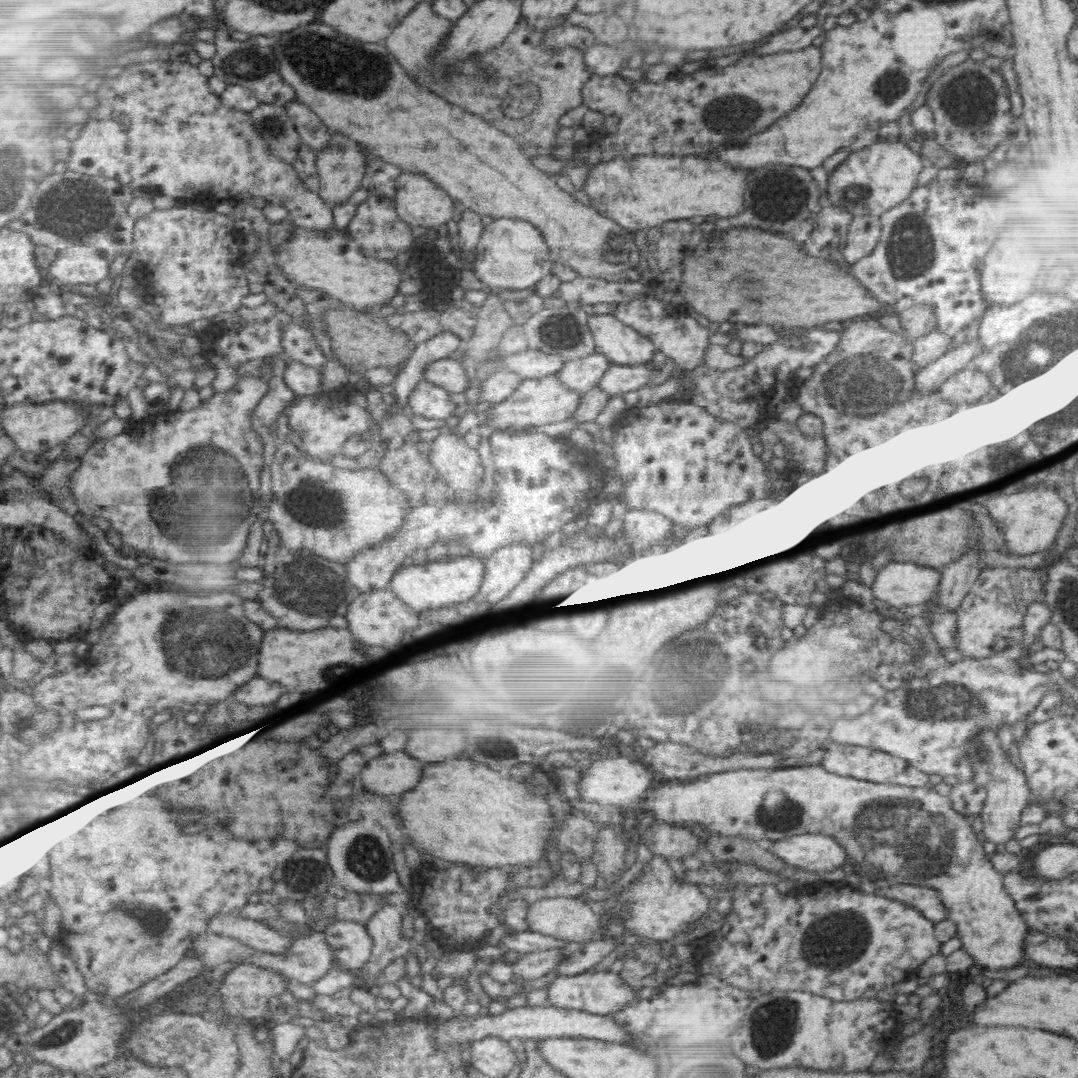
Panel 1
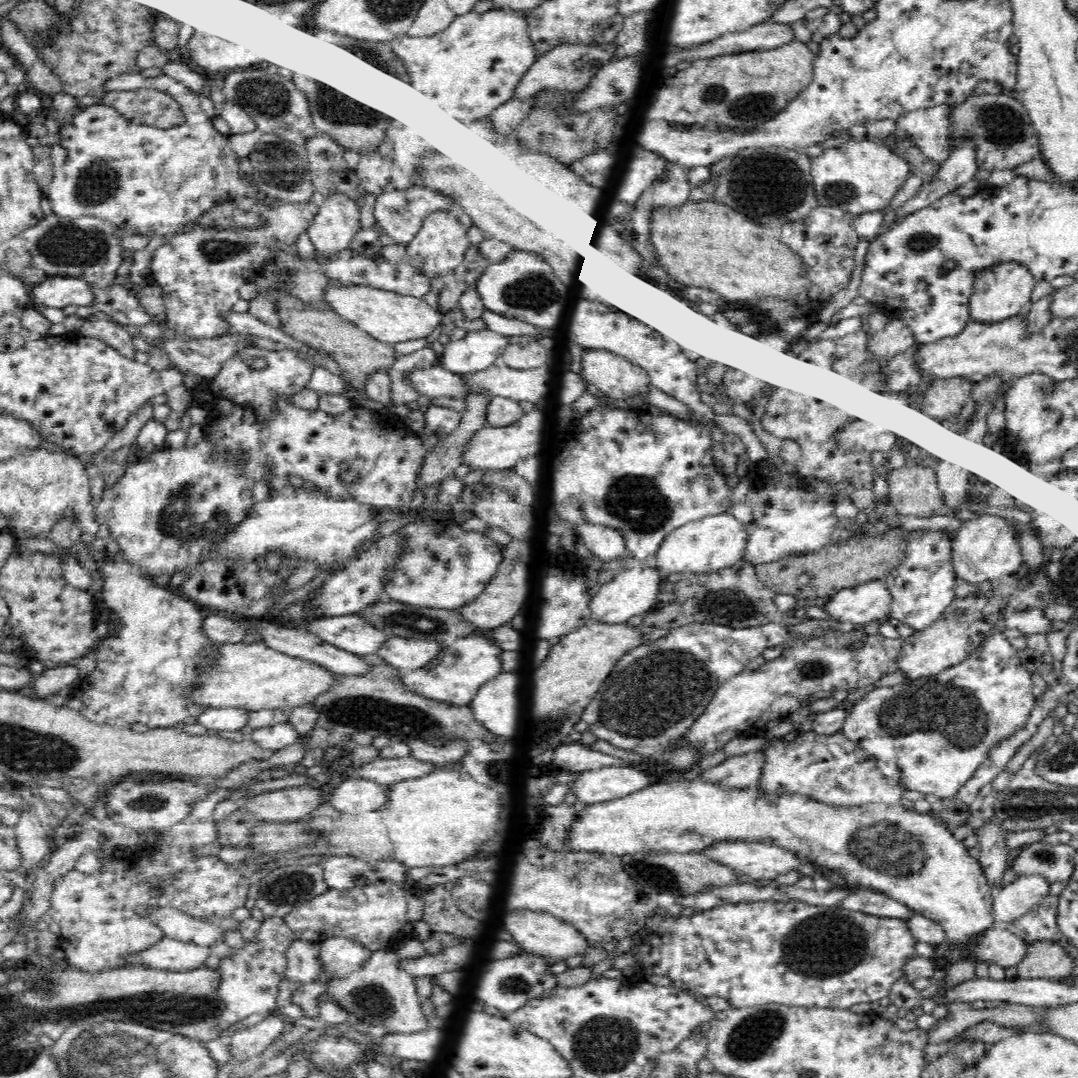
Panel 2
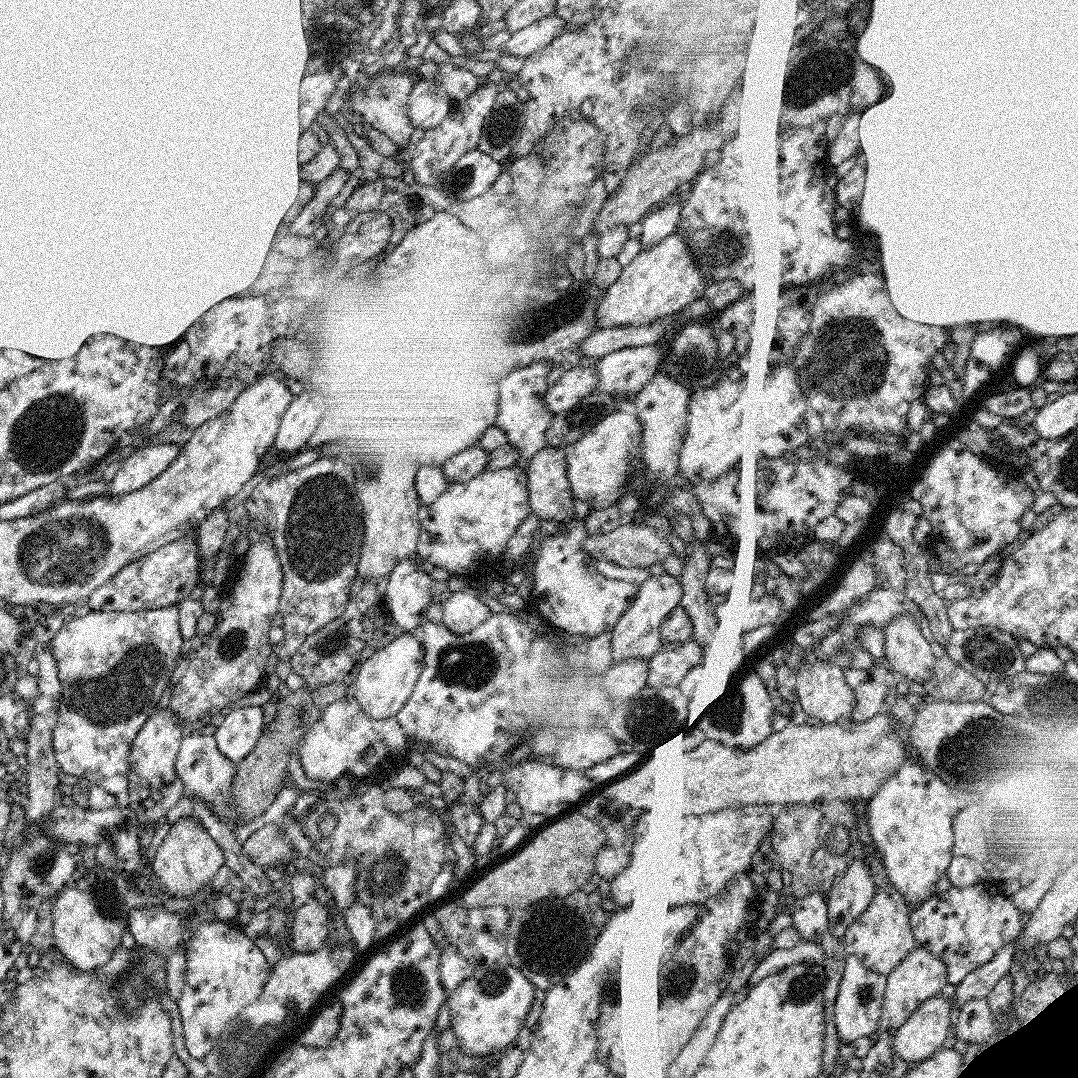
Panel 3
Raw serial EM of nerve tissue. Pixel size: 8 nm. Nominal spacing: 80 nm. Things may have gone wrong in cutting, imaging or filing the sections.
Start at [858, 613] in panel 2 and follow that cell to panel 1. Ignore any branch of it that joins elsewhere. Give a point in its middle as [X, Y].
[901, 583]

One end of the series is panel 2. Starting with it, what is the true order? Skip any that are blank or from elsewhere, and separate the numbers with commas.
2, 3, 1

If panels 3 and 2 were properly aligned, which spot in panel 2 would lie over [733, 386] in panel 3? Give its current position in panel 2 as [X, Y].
[295, 554]

